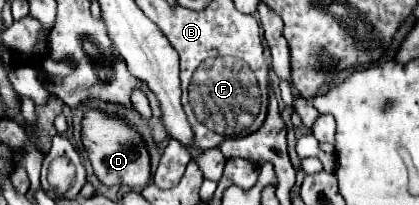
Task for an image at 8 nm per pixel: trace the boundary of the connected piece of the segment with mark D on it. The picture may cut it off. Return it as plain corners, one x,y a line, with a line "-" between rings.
87,109
81,119
81,141
83,149
93,165
93,171
97,179
105,187
121,187
127,185
129,189
143,189
151,179
151,159
147,151
147,143
137,133
137,129
117,115
99,111
99,109

